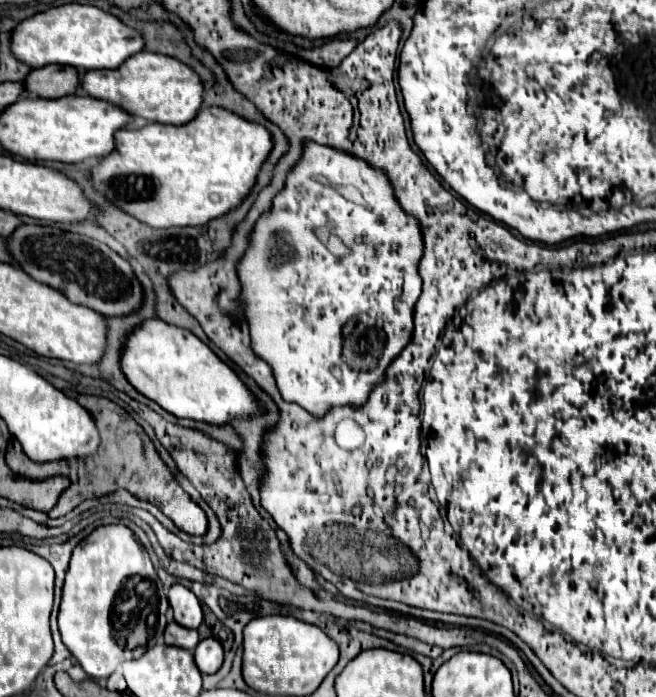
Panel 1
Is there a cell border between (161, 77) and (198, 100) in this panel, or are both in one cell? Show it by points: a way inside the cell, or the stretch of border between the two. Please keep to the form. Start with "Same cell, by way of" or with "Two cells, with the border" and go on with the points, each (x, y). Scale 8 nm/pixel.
Same cell, by way of (166, 89), (179, 86)

